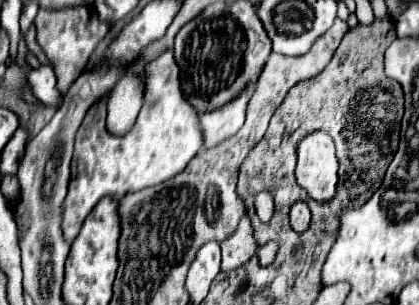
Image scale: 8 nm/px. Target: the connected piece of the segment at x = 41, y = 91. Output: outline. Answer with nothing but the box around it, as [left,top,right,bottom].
[28,66,62,108]

